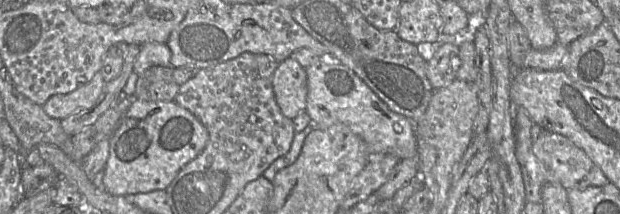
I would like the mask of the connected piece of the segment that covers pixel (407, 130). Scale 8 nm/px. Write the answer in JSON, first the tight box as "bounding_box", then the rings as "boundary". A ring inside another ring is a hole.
{"bounding_box":[305,54,417,160],"boundary":[[[328,54],[319,56],[305,71],[308,89],[306,112],[317,128],[326,129],[342,123],[365,142],[370,154],[390,153],[400,160],[417,157],[415,122],[392,111],[350,68]]]}

